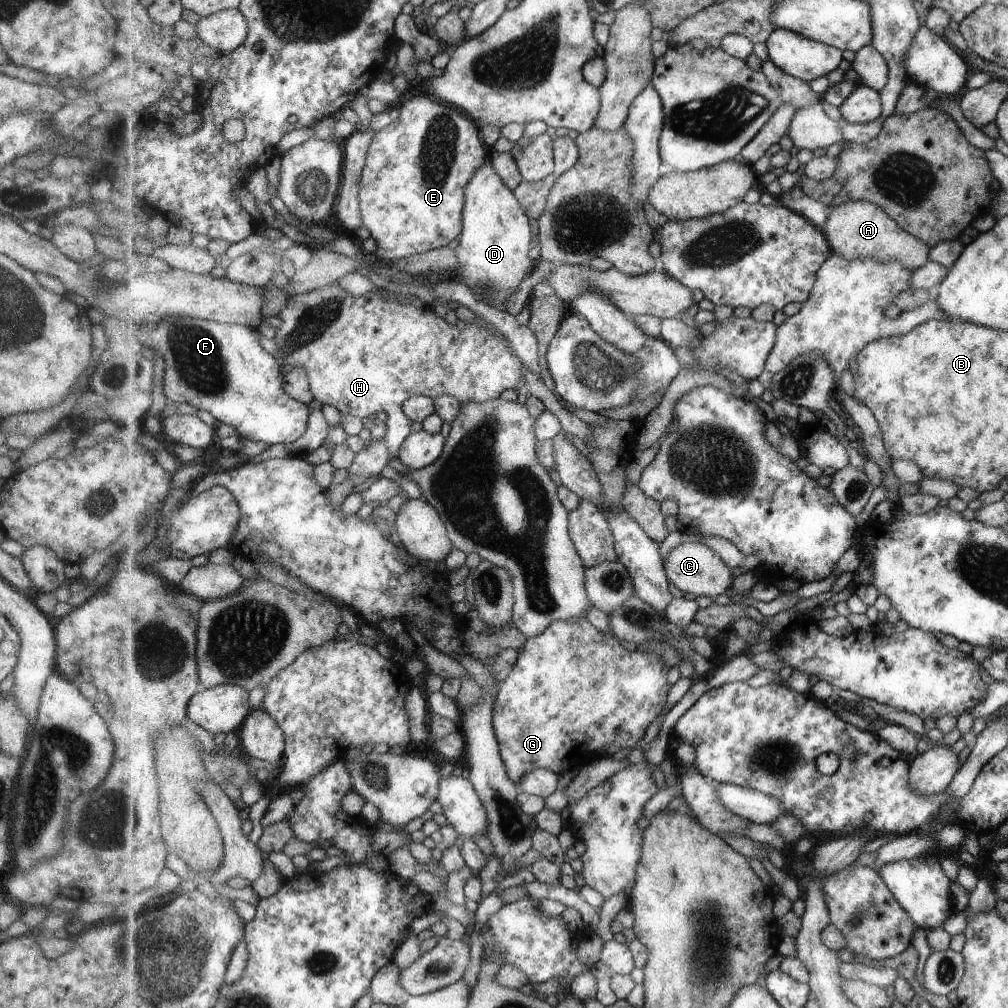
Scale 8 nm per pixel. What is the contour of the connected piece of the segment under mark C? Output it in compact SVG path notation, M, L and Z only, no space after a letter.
M699 542L682 543L672 549L664 560L669 582L680 591L694 596L715 598L733 588L733 569L729 568L715 550Z

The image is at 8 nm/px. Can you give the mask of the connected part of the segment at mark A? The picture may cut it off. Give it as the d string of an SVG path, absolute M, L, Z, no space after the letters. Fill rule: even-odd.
M849 199L847 202L835 205L823 226L823 233L830 242L831 250L846 259L859 257L873 257L880 261L899 259L914 272L930 261L930 246L903 230L899 223L883 210L883 207L871 201Z

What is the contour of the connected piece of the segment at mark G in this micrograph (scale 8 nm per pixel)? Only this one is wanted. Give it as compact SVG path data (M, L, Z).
M581 617L578 619L567 619L566 621L553 621L547 630L544 630L539 636L527 639L525 646L520 648L516 663L513 670L507 676L505 682L501 683L499 694L496 696L496 703L493 709L493 724L496 732L497 740L500 742L500 753L504 760L508 777L517 786L521 781L527 778L529 773L533 773L537 769L547 769L557 774L561 774L565 770L571 770L580 759L579 750L587 751L588 754L601 752L605 746L617 745L620 748L634 749L647 734L647 728L651 726L651 722L655 722L655 718L665 710L667 706L667 694L671 690L670 683L670 668L665 666L665 662L661 660L661 656L652 651L642 651L641 649L627 650L613 633L606 633L599 630L597 625L594 625L590 619Z

